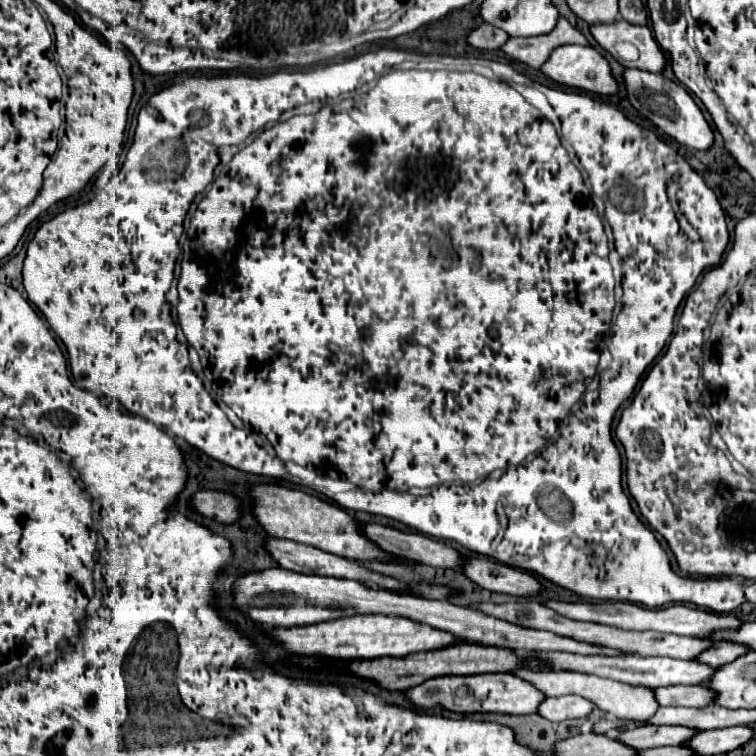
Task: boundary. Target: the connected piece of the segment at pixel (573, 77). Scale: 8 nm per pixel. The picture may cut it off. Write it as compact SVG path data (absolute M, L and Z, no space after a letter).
M559 46L549 56L549 60L541 66L541 70L551 80L555 80L563 86L581 88L581 90L593 92L593 94L617 94L619 92L619 84L617 84L615 76L611 74L609 62L591 46Z

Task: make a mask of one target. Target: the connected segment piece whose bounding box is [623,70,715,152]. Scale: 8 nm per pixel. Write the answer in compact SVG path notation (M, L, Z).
M625 70L625 84L627 84L627 94L631 98L631 104L647 116L655 126L659 126L665 134L675 138L677 142L695 148L695 150L709 150L715 144L715 134L709 122L705 120L701 108L695 104L691 94L677 82L665 78L663 74L653 74L645 70Z

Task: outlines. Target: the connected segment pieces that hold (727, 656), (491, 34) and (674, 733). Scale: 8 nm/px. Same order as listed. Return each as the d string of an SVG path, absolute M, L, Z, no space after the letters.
M715 642L715 646L699 656L699 662L711 664L713 668L719 668L723 664L729 664L731 660L737 660L739 656L751 652L747 644L731 644L731 642Z
M483 22L479 28L475 28L475 30L469 34L469 44L471 44L473 48L481 48L481 50L497 50L497 48L501 48L507 40L509 40L509 36L507 36L503 30L495 28L495 26L487 24L487 22Z
M639 726L633 730L627 730L619 736L621 742L639 748L639 750L647 750L647 748L657 748L657 746L679 746L685 744L687 740L691 740L691 736L697 736L699 732L695 732L693 728L679 728L679 726Z

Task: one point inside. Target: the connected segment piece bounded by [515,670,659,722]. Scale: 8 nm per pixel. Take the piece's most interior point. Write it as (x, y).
(627, 702)

